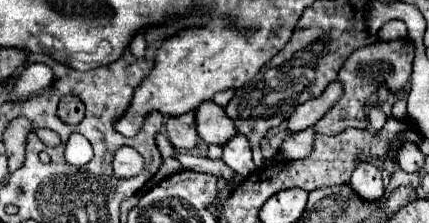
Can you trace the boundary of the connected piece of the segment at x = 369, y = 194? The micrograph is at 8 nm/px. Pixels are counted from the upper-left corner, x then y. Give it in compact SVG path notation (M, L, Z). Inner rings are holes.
M360 163L354 169L354 175L350 179L350 187L366 203L374 203L374 201L380 201L384 197L382 173L372 163Z

